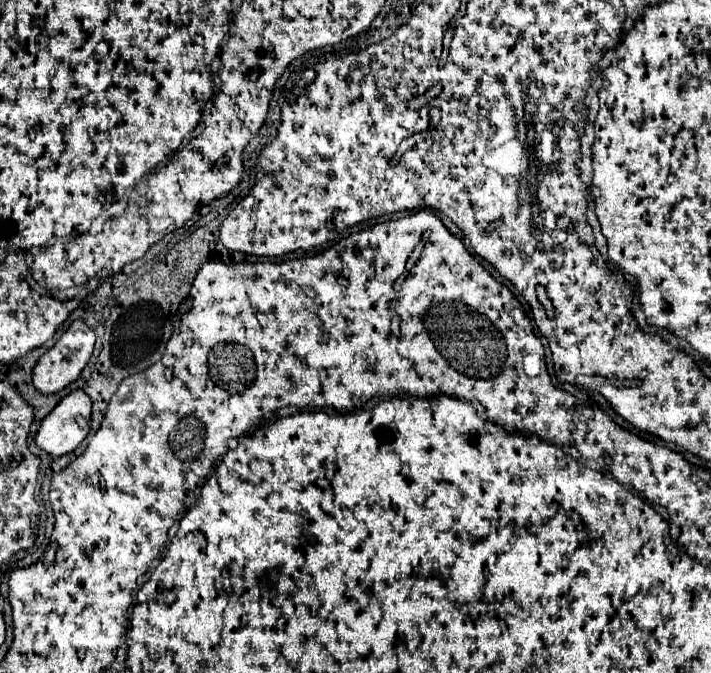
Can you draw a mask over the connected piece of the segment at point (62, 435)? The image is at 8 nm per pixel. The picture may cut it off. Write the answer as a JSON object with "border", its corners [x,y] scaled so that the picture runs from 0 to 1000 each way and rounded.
{"border":[[[105,578],[58,626],[49,658],[72,679],[86,679],[108,667],[108,661],[122,649],[125,629],[128,593],[114,578]]]}

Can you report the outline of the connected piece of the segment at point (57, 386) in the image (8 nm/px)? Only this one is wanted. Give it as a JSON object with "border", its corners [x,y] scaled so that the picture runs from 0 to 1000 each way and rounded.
{"border":[[[108,474],[100,480],[100,486],[86,498],[86,504],[52,536],[49,548],[46,548],[46,572],[52,581],[58,584],[80,584],[86,581],[91,572],[97,572],[100,566],[105,566],[114,554],[114,548],[122,542],[128,525],[134,516],[134,495],[131,489]]]}

